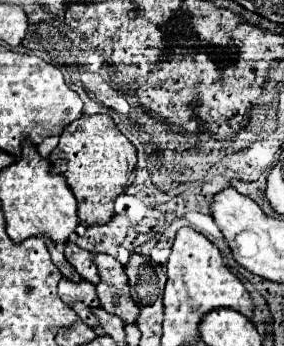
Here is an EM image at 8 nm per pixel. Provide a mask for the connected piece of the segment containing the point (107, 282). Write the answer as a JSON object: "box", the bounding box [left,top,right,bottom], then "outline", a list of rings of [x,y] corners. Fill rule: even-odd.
{"box":[95,253,139,325],"outline":[[[105,253],[95,255],[95,265],[101,275],[101,281],[97,285],[101,307],[107,313],[117,315],[123,321],[123,325],[137,323],[139,307],[129,295],[129,283],[127,283],[123,265],[115,257],[105,255]]]}

